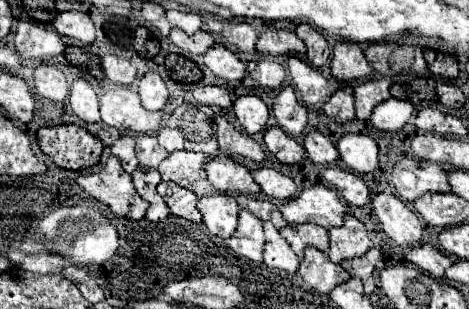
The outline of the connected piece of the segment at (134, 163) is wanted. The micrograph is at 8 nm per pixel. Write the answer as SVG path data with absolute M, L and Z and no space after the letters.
M126 135L126 137L120 137L114 145L112 145L112 155L116 155L120 161L122 161L122 167L128 171L128 173L134 173L136 167L138 167L138 157L136 157L136 141L134 137Z

